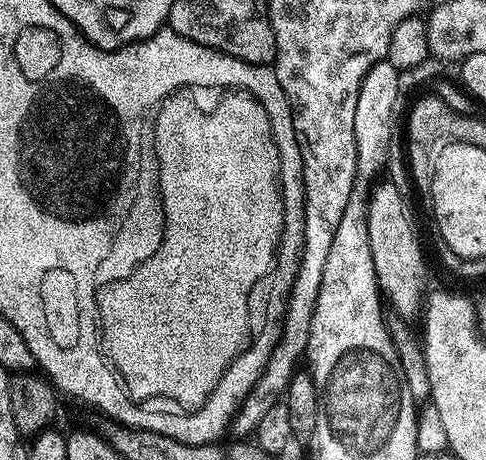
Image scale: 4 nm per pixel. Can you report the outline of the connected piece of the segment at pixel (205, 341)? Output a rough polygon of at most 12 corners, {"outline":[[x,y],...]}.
{"outline":[[158,105],[158,255],[102,291],[135,401],[199,411],[284,225],[268,113]]}

